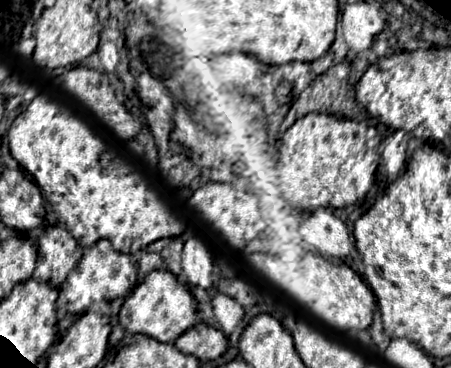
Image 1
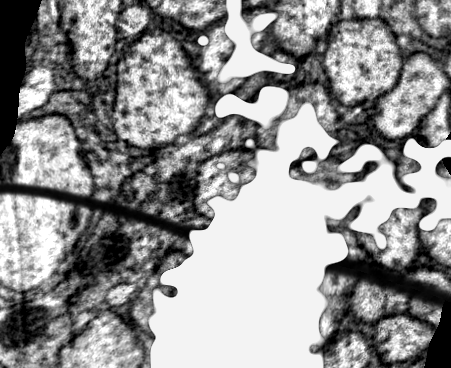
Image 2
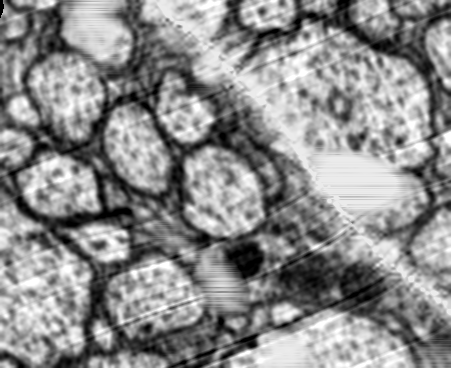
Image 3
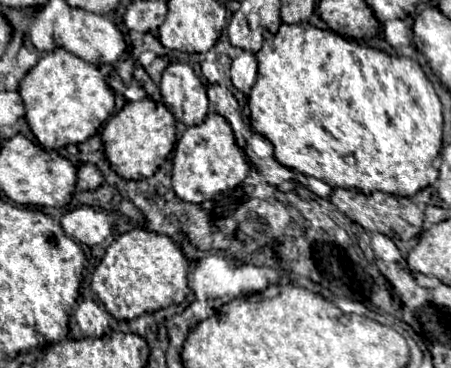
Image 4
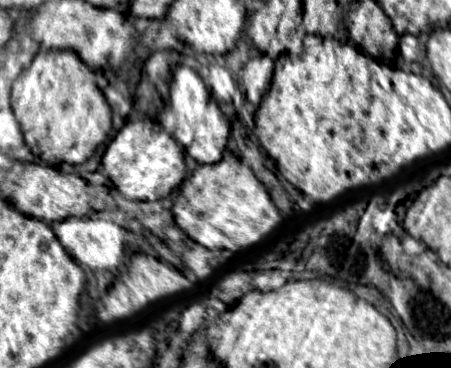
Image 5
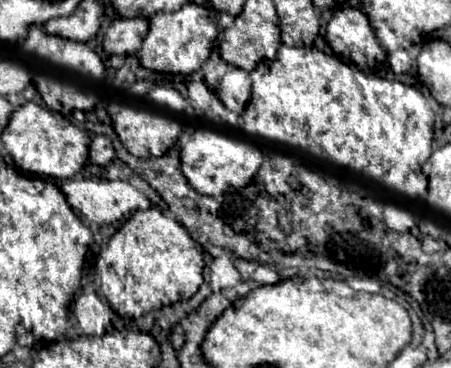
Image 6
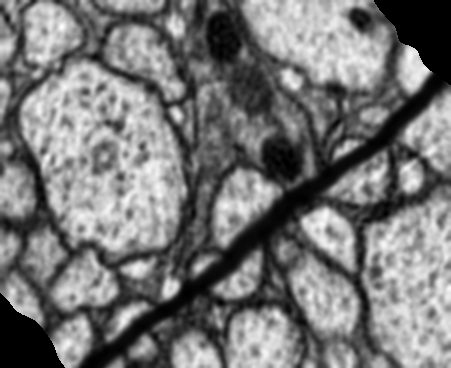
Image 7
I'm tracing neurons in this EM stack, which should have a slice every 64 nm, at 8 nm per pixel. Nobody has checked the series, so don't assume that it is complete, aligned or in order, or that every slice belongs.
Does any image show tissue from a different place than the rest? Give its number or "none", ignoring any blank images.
none

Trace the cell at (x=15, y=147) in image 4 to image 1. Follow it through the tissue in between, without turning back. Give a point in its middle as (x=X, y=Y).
(x=338, y=295)

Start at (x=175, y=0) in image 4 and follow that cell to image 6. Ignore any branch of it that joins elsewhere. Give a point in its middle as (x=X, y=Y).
(x=181, y=44)

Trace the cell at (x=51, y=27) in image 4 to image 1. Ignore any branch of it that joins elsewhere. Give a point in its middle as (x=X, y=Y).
(x=270, y=348)

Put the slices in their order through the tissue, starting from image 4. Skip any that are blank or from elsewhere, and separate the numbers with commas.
4, 6, 2, 5, 7, 3, 1

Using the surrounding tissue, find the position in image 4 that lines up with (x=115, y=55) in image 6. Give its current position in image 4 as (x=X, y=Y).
(x=139, y=32)

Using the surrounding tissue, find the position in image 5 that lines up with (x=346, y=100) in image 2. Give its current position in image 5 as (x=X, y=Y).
(x=106, y=117)

